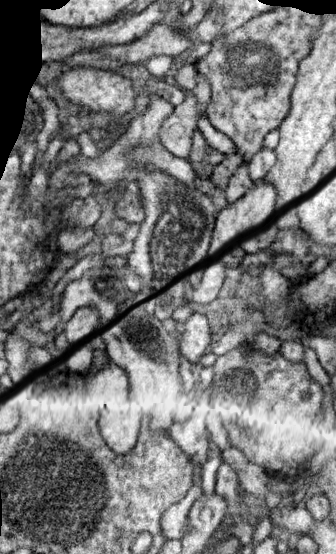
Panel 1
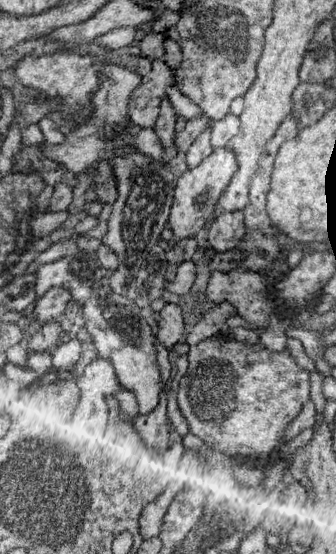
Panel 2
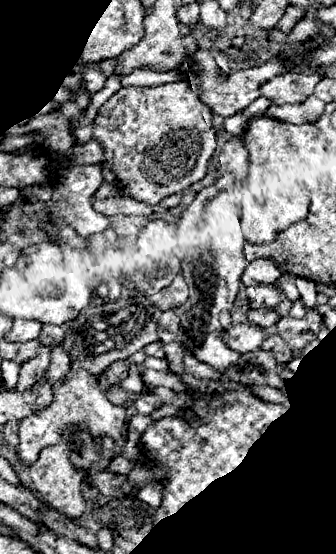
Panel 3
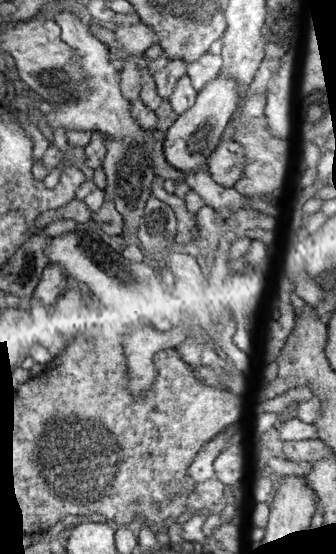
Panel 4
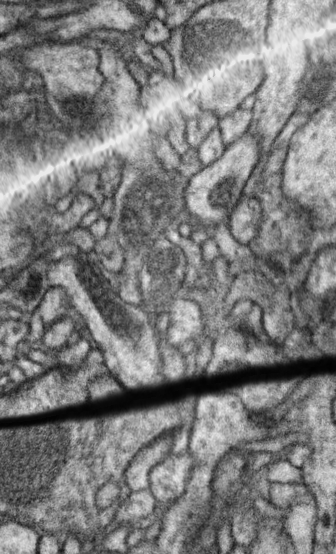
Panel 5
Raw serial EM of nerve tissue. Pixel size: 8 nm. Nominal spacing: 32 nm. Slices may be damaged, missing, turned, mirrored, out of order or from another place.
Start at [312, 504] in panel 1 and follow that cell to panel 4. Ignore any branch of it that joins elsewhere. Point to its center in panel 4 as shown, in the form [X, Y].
[308, 413]

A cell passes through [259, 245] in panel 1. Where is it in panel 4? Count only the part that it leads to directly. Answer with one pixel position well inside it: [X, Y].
[226, 161]

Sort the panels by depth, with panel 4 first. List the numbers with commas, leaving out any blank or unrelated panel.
4, 5, 3, 2, 1

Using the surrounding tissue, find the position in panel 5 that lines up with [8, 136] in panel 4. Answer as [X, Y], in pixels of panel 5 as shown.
[21, 163]

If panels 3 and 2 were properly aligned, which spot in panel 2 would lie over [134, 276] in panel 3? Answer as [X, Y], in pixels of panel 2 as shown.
[158, 264]

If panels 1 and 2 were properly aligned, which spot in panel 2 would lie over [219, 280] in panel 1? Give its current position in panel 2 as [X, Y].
[191, 276]

